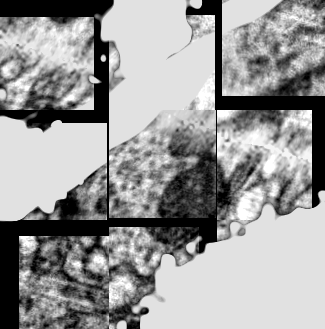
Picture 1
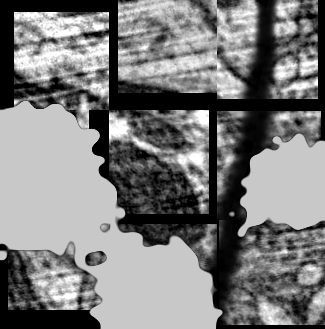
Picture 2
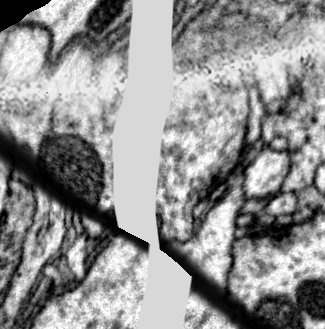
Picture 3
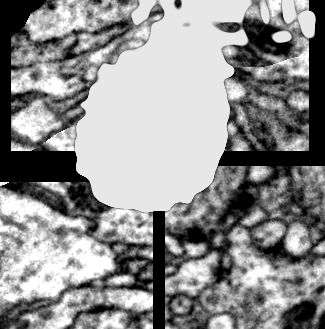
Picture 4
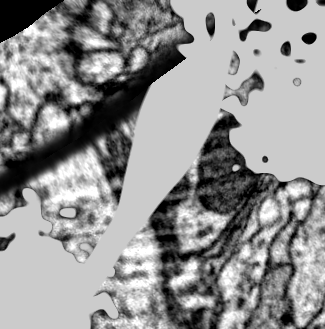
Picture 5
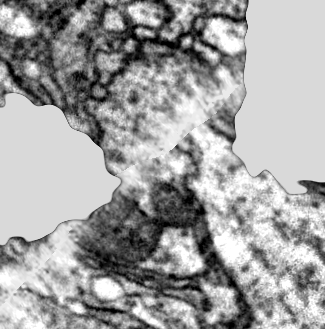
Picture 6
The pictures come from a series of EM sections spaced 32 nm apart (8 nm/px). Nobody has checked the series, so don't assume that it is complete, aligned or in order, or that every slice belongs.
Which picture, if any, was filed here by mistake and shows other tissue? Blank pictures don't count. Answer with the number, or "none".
none

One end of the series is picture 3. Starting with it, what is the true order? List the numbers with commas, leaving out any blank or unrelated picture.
3, 2, 5, 6, 4, 1

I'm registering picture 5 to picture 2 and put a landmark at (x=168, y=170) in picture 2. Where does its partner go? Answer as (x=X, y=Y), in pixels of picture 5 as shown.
(x=204, y=160)

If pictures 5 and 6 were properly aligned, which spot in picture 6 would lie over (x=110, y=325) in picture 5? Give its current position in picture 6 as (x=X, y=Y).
(x=299, y=294)

